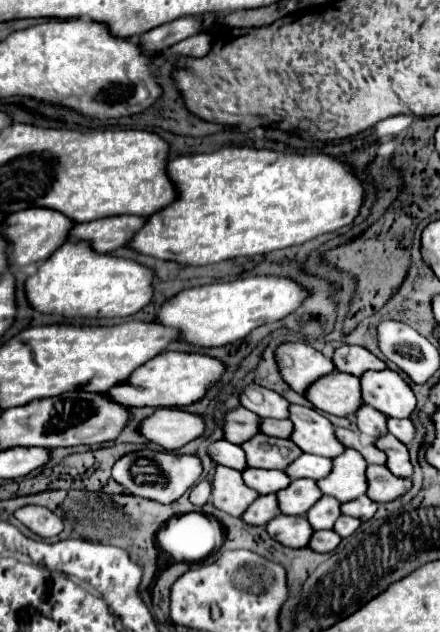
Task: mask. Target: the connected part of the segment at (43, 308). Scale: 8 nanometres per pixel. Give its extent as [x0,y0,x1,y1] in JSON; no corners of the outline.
[24,242,152,320]

